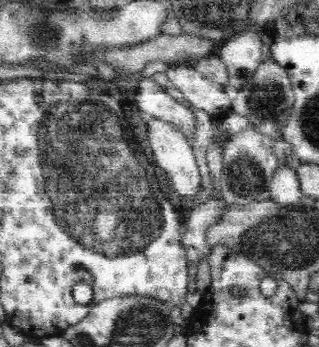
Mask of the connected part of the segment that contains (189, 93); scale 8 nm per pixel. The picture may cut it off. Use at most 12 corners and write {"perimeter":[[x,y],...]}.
{"perimeter":[[191,64],[165,73],[192,107],[211,117],[232,109],[224,85]]}

